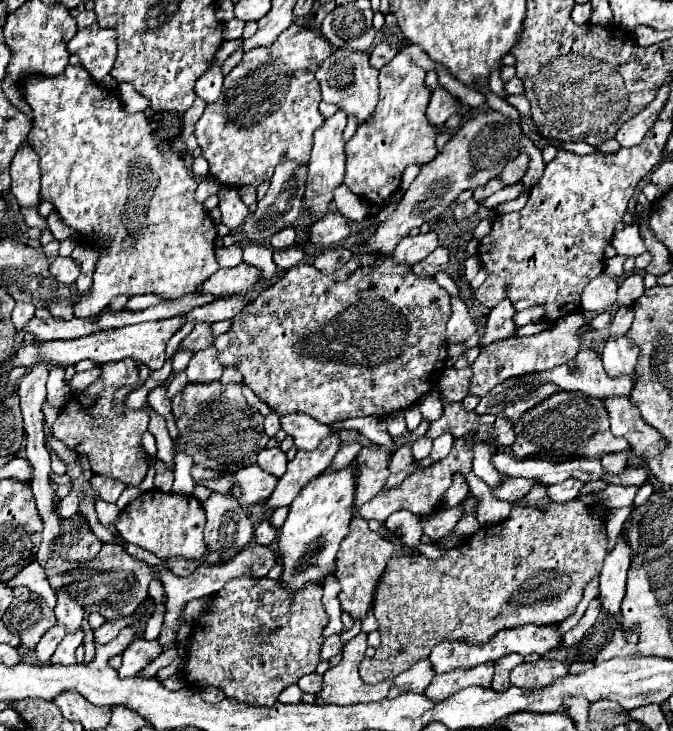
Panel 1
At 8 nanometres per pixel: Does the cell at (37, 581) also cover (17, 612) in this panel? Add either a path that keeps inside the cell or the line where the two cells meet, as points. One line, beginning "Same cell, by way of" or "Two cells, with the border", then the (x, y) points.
Two cells, with the border (12, 589), (19, 586), (27, 587), (29, 590), (40, 594), (45, 599), (45, 602), (47, 602), (47, 605), (54, 609)

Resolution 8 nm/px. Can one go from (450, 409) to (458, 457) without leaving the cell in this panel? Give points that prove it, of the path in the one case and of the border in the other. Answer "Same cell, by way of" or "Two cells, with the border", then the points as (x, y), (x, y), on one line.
Two cells, with the border (455, 437), (463, 437), (469, 435), (471, 432), (477, 431), (479, 429), (479, 426), (484, 425), (484, 423), (488, 421)

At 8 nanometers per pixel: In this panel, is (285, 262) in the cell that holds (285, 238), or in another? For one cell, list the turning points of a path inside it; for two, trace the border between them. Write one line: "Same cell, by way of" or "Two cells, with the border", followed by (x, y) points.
Two cells, with the border (274, 251), (290, 248), (294, 245)

